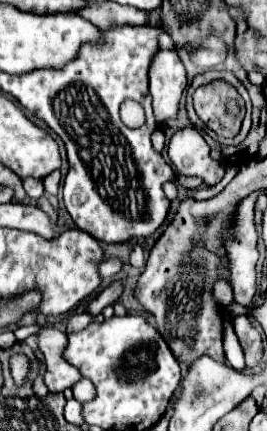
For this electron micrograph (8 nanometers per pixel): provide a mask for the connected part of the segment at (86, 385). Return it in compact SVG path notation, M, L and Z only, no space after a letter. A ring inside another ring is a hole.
M81 377L71 389L73 389L73 397L79 403L85 403L85 401L89 401L93 397L93 383L89 379L85 379L85 377Z

